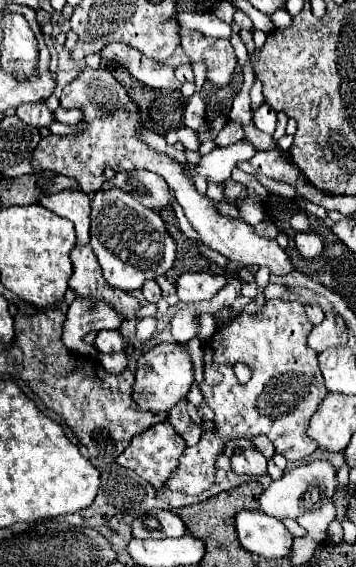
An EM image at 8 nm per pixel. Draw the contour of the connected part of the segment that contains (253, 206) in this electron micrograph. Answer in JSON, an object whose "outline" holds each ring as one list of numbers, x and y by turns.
{"outline":[[245,197,239,201,239,211,243,215,243,219,249,223,249,225,257,225,263,221,263,207,261,203]]}

